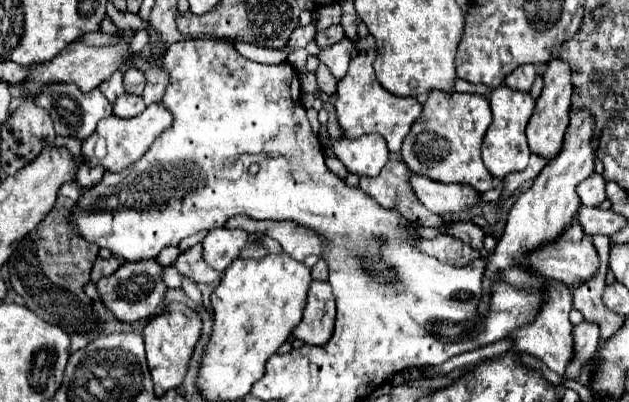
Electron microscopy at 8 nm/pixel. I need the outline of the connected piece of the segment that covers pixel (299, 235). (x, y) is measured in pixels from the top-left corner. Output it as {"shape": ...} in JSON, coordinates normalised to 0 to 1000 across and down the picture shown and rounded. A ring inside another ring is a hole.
{"shape":[[[370,537],[361,547],[358,567],[383,567],[393,577],[418,577],[440,597],[450,622],[472,642],[485,647],[491,632],[510,637],[510,602],[504,602],[504,582],[491,582],[485,562],[472,562],[469,552],[434,552],[434,547],[405,547],[393,537]]]}

